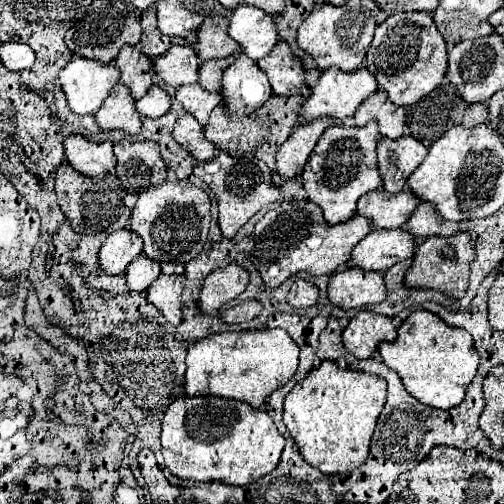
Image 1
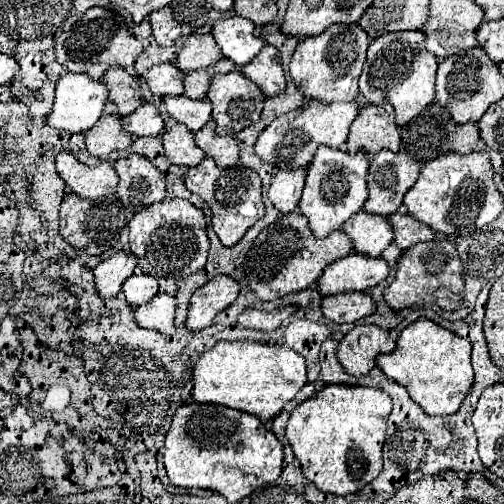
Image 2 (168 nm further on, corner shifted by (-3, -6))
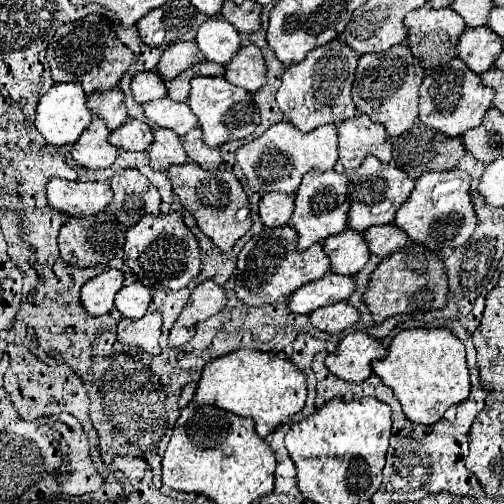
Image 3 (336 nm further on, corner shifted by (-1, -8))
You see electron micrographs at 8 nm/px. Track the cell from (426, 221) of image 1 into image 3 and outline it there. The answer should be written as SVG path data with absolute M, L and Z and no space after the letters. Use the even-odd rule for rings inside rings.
M394 224L372 226L372 228L368 228L362 236L364 236L364 240L368 242L370 252L372 252L374 256L380 256L380 258L390 256L392 252L400 250L400 248L408 242L408 236L402 234L402 230L396 228Z

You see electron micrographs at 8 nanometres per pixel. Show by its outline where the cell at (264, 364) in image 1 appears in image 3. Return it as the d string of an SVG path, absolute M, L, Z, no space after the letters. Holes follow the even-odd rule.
M240 348L206 364L194 396L196 404L216 406L256 422L256 434L266 438L284 420L304 408L306 378L294 362L280 354Z

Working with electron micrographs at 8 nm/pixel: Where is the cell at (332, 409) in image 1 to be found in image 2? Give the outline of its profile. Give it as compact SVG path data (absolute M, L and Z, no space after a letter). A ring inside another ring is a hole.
M328 384L322 392L314 394L306 402L298 404L290 414L286 426L286 438L292 446L294 456L300 460L304 476L316 484L322 492L332 492L338 496L346 496L350 492L358 492L364 484L368 484L382 470L382 444L386 434L386 420L392 410L392 400L380 388L364 388L364 386L348 386L348 384Z

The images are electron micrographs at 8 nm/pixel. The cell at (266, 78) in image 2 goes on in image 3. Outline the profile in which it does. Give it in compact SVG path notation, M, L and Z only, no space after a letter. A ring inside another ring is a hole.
M254 44L242 46L230 64L226 64L224 78L234 84L246 88L250 94L266 84L266 68L262 62L262 54Z

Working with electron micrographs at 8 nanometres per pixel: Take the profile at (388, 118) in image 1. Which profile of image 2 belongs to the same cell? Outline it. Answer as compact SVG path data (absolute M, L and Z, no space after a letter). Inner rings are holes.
M366 104L350 126L346 150L366 150L368 154L378 154L382 148L392 152L400 150L400 126L394 122L394 110L390 104L372 106Z

